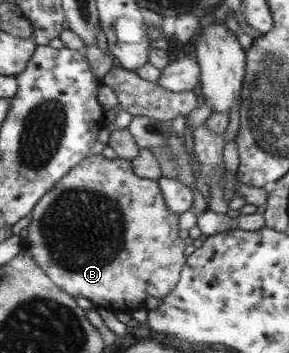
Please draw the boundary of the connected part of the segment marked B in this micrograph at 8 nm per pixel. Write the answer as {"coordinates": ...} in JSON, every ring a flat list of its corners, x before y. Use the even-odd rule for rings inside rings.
{"coordinates":[[89,154,85,159,82,159,78,165,70,168,70,171,61,177,52,185,52,189,47,191,38,201,37,205,29,214,30,224,27,226,27,235,23,240,24,248,30,254,34,263,40,270,50,278,52,283,65,291,70,297,84,297,88,299,94,307,103,307,107,311,113,313,130,312,135,309,145,308,144,301,146,297,155,297,162,299,170,291,174,290,176,282,179,280,180,270,186,261,186,256,183,255,184,242,178,237,178,214,170,214,164,206,164,197,160,189,158,189,157,181,151,179,142,179,131,168,131,161,124,159,105,159,101,155]]}

